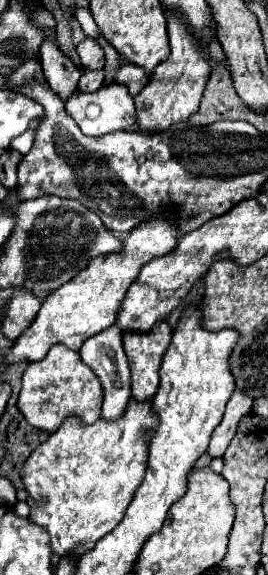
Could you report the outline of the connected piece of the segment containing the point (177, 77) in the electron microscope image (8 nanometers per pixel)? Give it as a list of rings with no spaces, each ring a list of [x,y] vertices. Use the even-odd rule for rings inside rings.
[[[168,19],[168,35],[172,47],[170,57],[156,67],[148,85],[134,97],[138,127],[146,133],[168,131],[170,125],[186,121],[190,115],[194,115],[200,107],[200,97],[212,71],[212,67],[208,67],[208,63],[200,59],[196,43],[192,43],[192,39],[188,39],[188,35],[180,31],[180,23],[176,23],[176,19]]]

